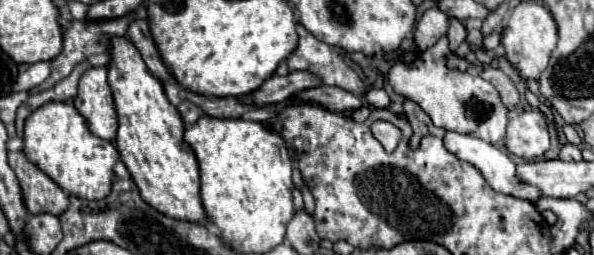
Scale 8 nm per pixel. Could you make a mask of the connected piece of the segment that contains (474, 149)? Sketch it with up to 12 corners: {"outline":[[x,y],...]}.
{"outline":[[446,132],[444,146],[476,166],[492,190],[538,200],[520,184],[516,164],[500,148],[470,134]]}

